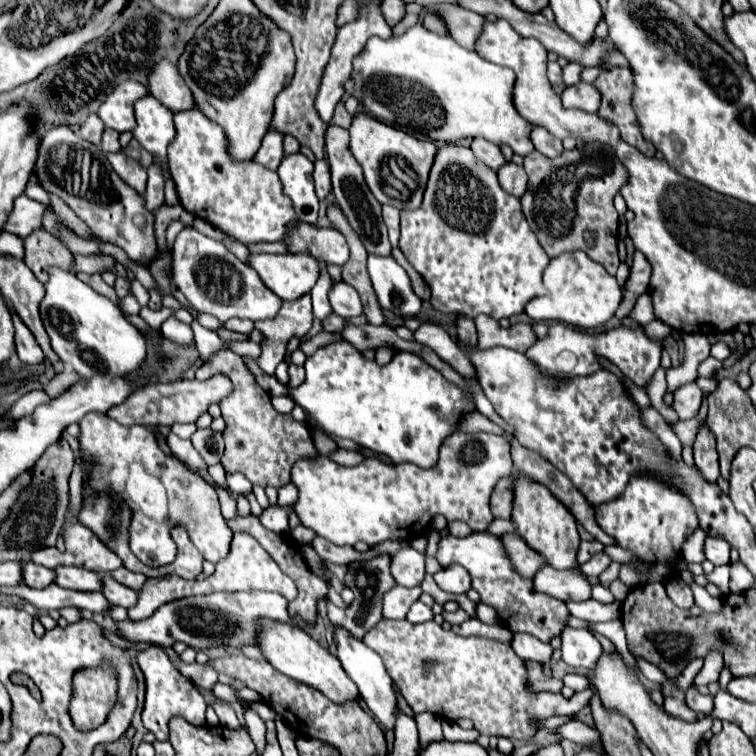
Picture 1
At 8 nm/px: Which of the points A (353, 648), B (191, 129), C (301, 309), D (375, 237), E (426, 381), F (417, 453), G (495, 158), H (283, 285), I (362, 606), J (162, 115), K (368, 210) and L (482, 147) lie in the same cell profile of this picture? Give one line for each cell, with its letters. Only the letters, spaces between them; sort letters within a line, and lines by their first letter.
A
B
C
D K
E F
G L
H
I
J

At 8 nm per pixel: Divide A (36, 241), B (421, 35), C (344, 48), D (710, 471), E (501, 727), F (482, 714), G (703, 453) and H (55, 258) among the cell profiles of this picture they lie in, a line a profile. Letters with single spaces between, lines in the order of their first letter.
A H
B
C
D G
E F

